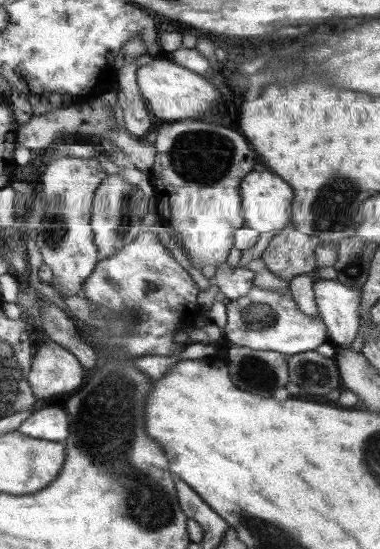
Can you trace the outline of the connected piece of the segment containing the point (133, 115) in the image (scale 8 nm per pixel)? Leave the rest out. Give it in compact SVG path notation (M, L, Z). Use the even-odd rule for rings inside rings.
M131 59L123 63L123 66L114 72L114 78L118 83L117 98L119 106L123 110L126 130L134 137L143 139L151 130L151 116L136 79L137 59Z

